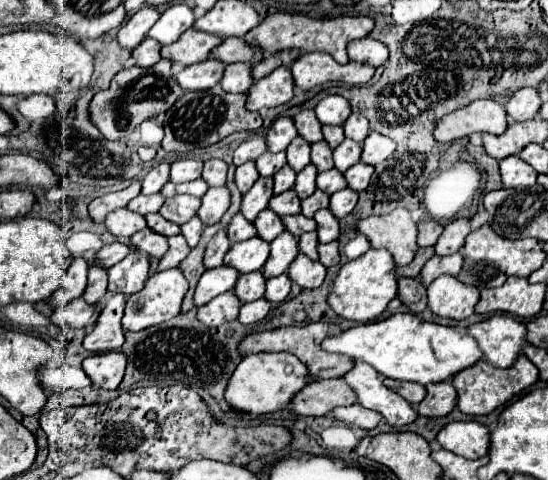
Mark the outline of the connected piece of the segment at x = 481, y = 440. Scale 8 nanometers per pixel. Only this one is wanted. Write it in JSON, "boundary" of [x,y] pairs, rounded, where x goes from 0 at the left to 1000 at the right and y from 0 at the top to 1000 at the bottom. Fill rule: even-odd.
{"boundary":[[[823,877],[797,902],[794,919],[816,940],[870,956],[892,935],[892,890],[870,877]]]}

